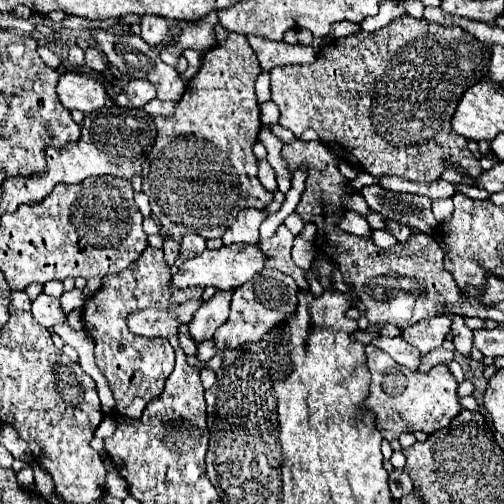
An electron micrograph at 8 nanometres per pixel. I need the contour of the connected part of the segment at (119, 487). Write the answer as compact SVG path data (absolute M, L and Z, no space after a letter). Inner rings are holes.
M110 466L108 468L108 476L106 476L106 492L124 500L128 496L128 488L126 488L126 482L122 480L122 476Z

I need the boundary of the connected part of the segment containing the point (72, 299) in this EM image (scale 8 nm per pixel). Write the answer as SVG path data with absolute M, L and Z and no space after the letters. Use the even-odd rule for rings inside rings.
M74 288L74 290L70 290L70 292L64 292L64 294L60 296L60 302L62 302L64 312L70 314L74 308L78 308L78 306L84 304L84 296L82 296L82 292L80 292L78 288Z

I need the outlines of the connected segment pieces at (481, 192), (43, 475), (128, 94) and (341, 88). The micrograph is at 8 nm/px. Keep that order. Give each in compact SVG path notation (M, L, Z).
M457 184L456 193L458 192L468 196L469 198L479 200L487 199L490 196L490 194L484 189L480 189L475 186L466 186L463 184Z
M32 464L34 468L34 482L36 482L36 492L44 498L50 498L54 492L54 484L52 478L48 476L48 472L44 472L44 468L40 468L38 464Z
M130 80L120 96L116 98L116 104L122 106L122 108L144 108L144 104L148 100L156 98L156 88L150 80Z
M408 14L400 16L398 20L392 20L388 26L376 30L376 32L356 32L356 34L348 34L344 38L336 38L336 40L330 40L316 56L316 62L314 64L308 64L308 66L298 66L298 64L290 64L290 66L280 66L280 68L274 68L270 72L270 90L272 90L272 100L278 104L280 108L280 126L288 128L294 132L294 136L300 136L304 130L312 128L318 132L320 136L320 142L328 144L328 148L332 148L332 152L338 156L338 160L342 162L348 162L350 166L358 168L358 170L364 170L368 172L370 176L376 176L380 178L382 174L392 174L392 176L398 176L398 178L404 178L404 180L420 180L420 182L428 182L428 180L438 180L444 172L444 158L452 160L452 164L456 164L456 168L470 176L470 178L478 178L482 174L482 168L480 168L480 162L472 156L472 152L468 150L468 140L458 136L454 130L452 130L452 116L456 112L456 106L462 98L462 94L472 86L472 84L478 84L480 80L484 80L488 76L488 60L492 56L492 50L490 46L486 46L484 42L476 40L474 36L470 36L468 32L464 32L462 28L458 26L452 26L452 28L446 28L442 24L436 24L436 22L428 22L424 18L416 20Z

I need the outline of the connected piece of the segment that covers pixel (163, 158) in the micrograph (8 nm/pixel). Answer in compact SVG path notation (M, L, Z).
M228 34L224 42L216 44L204 54L200 72L186 84L186 92L180 98L176 112L172 116L154 118L156 142L142 164L142 190L150 196L152 216L156 216L174 238L164 242L164 256L170 266L176 262L180 242L186 234L200 234L206 240L222 238L228 224L236 220L236 214L242 208L264 210L274 200L274 194L268 192L258 180L258 160L252 152L252 146L256 144L258 132L262 128L254 94L254 82L260 72L258 58L246 36Z

